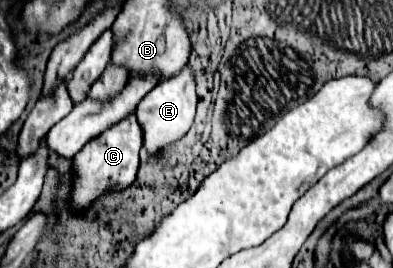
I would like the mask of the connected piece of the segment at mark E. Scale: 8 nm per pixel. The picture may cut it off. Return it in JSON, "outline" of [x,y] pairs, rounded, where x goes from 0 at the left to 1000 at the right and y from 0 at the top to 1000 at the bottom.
{"outline":[[[478,246],[458,261],[433,306],[412,306],[412,321],[392,321],[372,366],[346,403],[346,440],[351,463],[361,470],[361,530],[377,567],[377,582],[417,582],[422,552],[453,530],[473,493],[489,478],[494,455],[494,418],[499,418],[499,336],[494,336],[494,284]]]}

